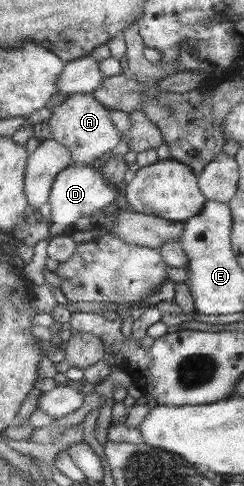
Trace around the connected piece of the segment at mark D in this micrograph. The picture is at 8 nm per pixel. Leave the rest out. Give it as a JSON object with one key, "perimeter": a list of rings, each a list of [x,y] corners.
{"perimeter":[[[84,164],[68,166],[64,172],[58,174],[49,198],[52,214],[50,221],[52,237],[62,235],[68,226],[72,227],[76,224],[78,218],[82,218],[82,216],[89,218],[98,210],[102,210],[104,206],[112,204],[116,193],[116,191],[112,191],[112,185],[106,181],[101,170]]]}

